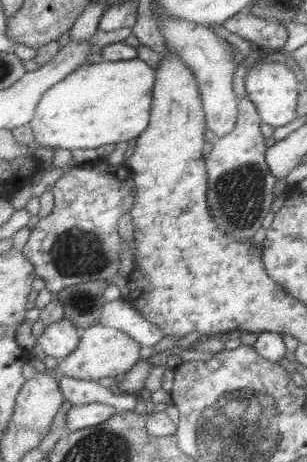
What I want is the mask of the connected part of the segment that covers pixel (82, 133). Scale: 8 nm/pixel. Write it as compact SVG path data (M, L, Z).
M141 58L104 61L80 66L72 75L58 83L42 99L38 114L31 121L38 143L44 148L57 149L98 149L102 145L122 143L140 136L151 126L154 111L154 95L157 88L158 72Z

